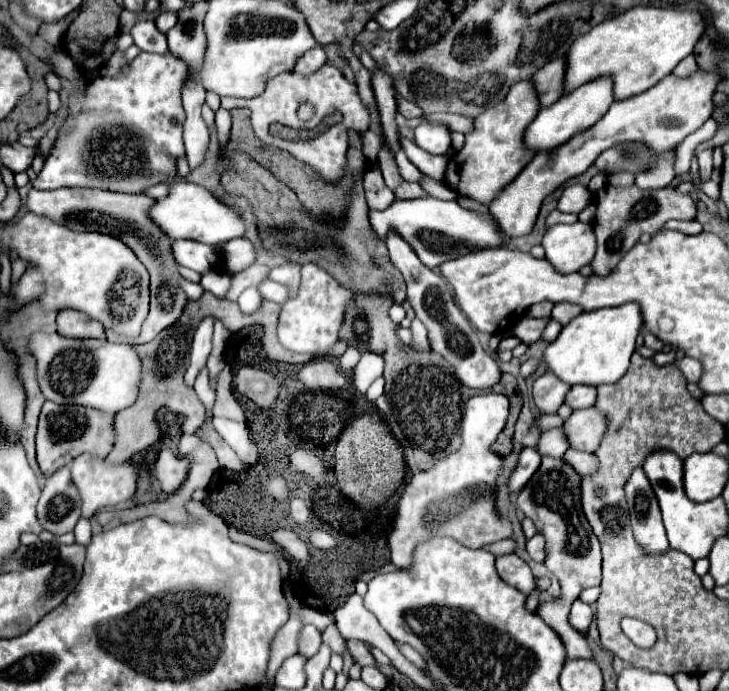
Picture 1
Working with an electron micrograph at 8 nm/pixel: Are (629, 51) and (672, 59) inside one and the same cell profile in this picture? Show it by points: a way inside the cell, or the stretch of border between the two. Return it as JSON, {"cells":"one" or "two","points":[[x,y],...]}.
{"cells":"one","points":[[650,51]]}

